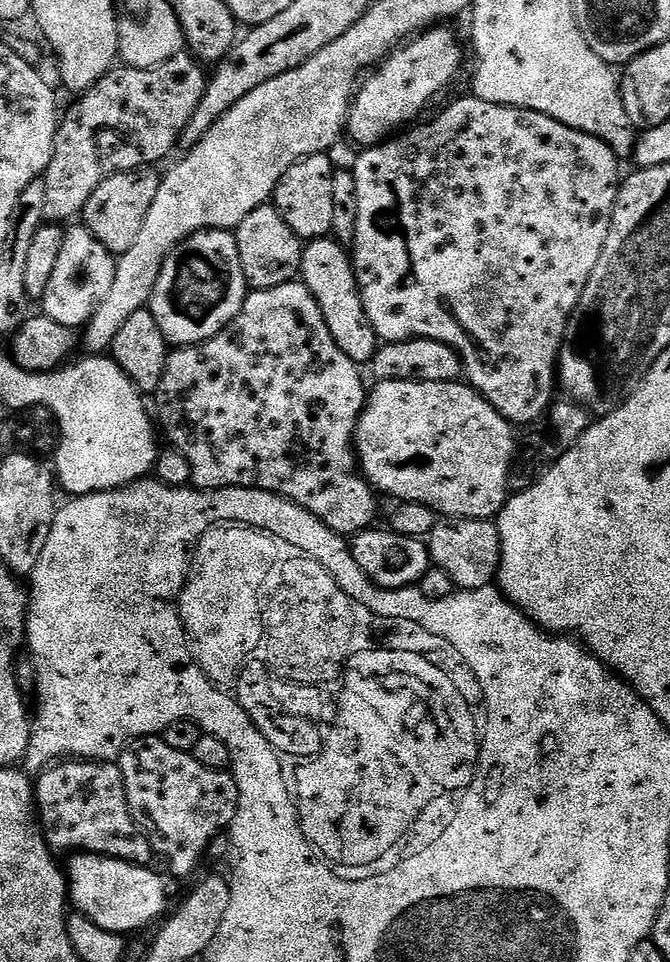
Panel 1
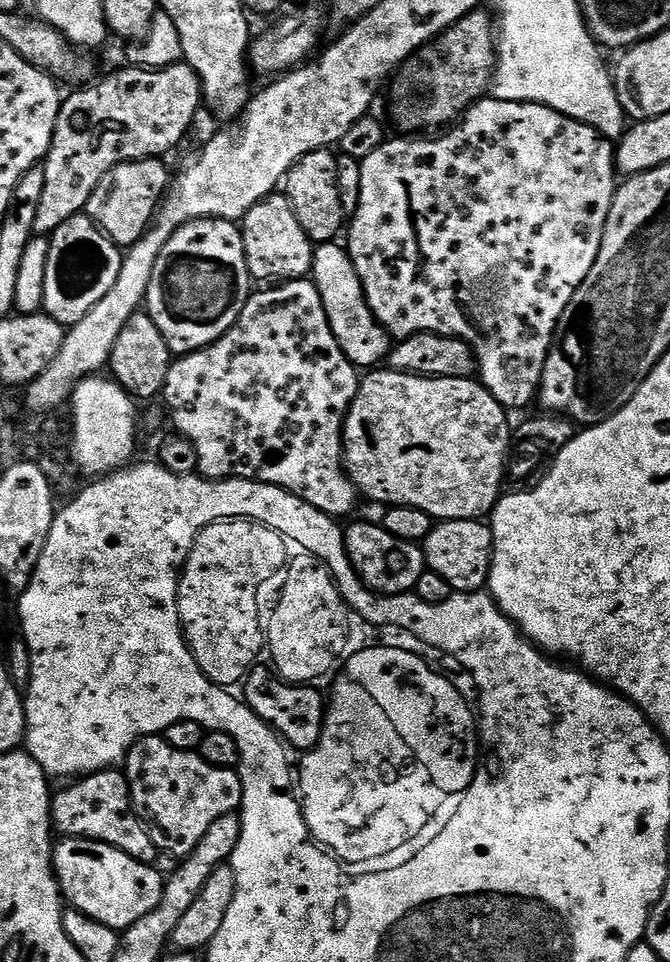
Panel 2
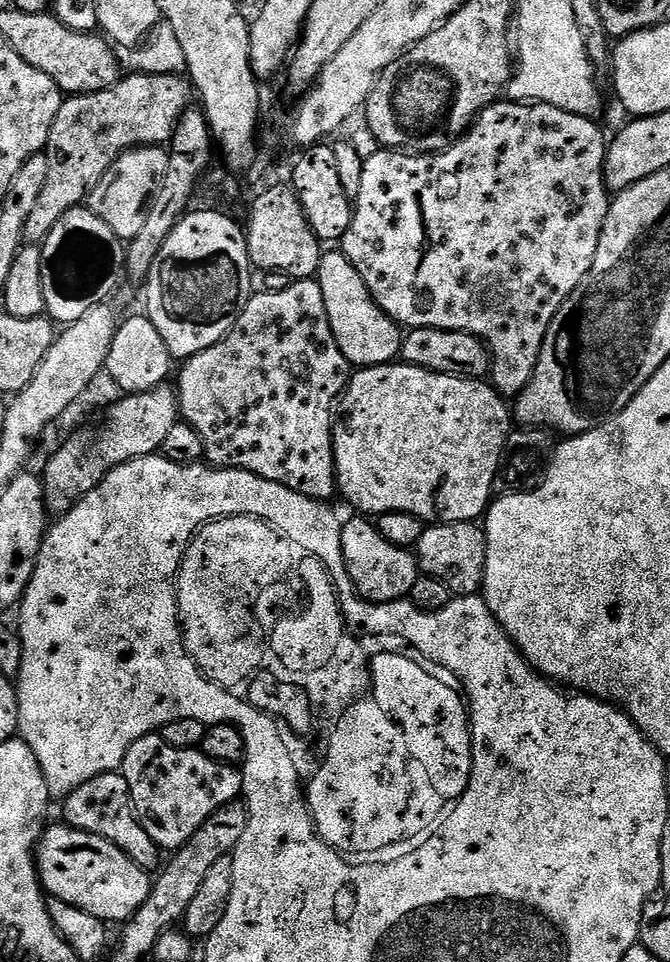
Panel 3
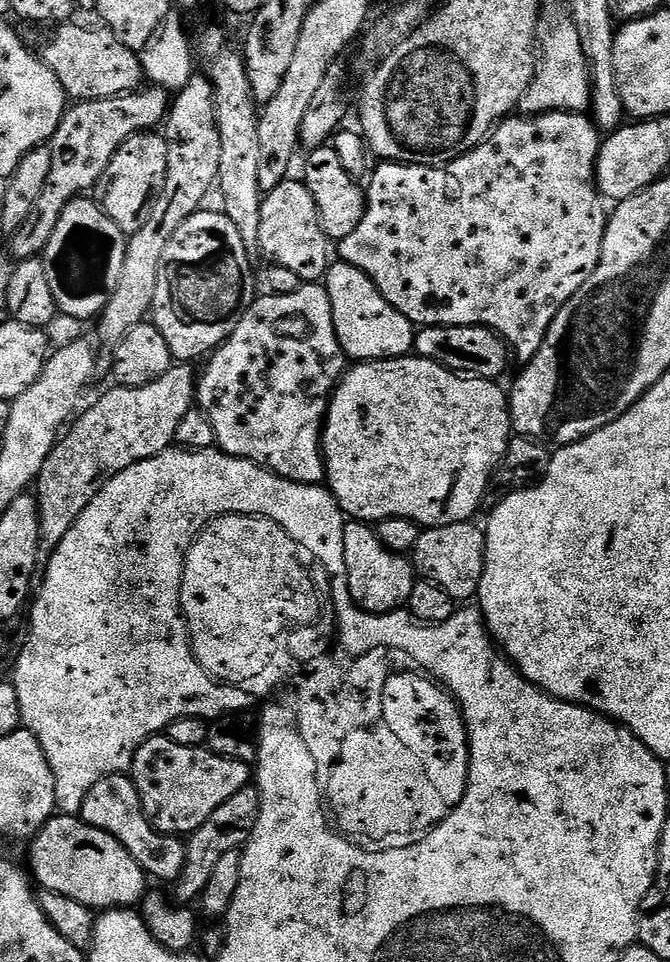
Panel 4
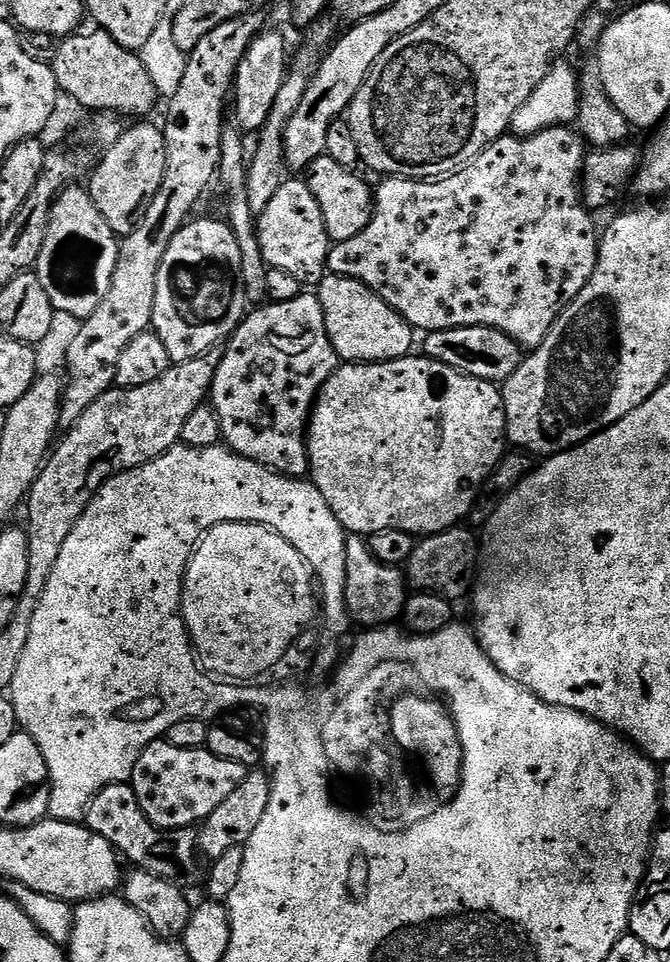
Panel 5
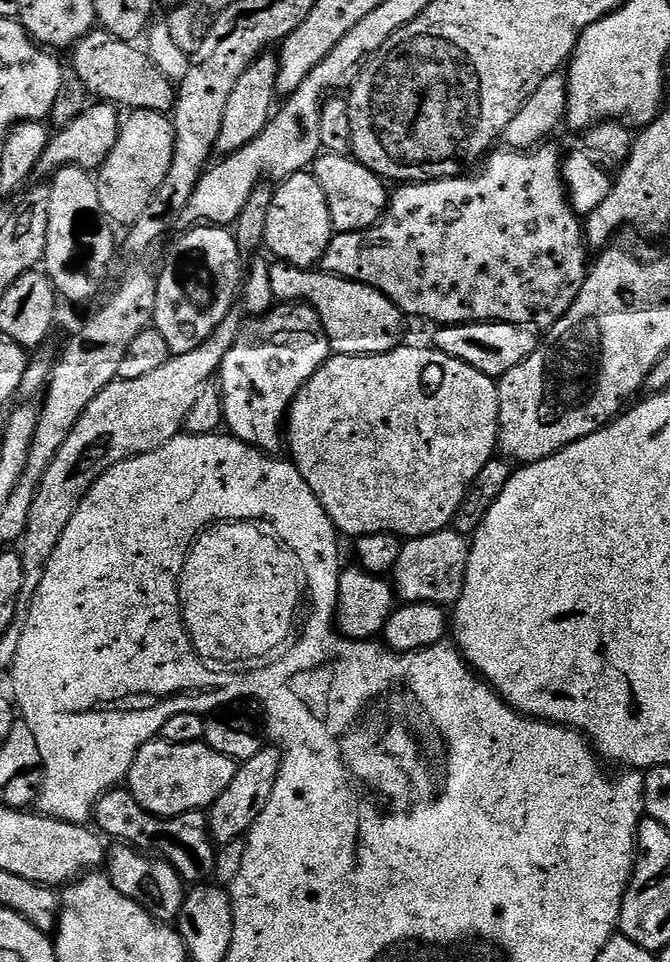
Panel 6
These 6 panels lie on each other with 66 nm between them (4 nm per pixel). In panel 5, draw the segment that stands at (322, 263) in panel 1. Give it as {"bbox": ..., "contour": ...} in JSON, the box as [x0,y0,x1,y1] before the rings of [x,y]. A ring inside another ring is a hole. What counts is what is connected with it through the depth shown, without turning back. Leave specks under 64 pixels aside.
{"bbox":[318,275,414,362],"contour":[[[325,275],[318,295],[324,303],[326,330],[332,335],[332,345],[339,359],[344,362],[375,362],[378,360],[397,360],[411,353],[414,329],[407,324],[395,310],[374,290],[364,287],[361,280],[351,280],[348,276]]]}

